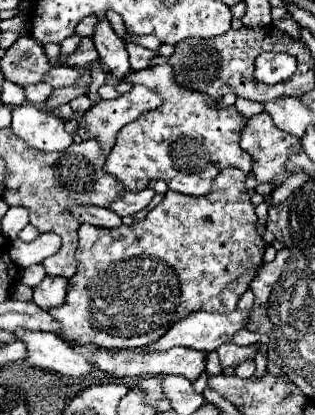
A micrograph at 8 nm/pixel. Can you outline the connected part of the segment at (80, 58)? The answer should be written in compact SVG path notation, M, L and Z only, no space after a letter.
M82 38L80 50L76 50L76 52L72 52L72 54L68 54L68 56L60 58L58 66L74 66L74 68L84 68L84 66L88 66L94 58L98 58L98 52L96 52L96 48L94 48L92 40L90 40L90 38Z

